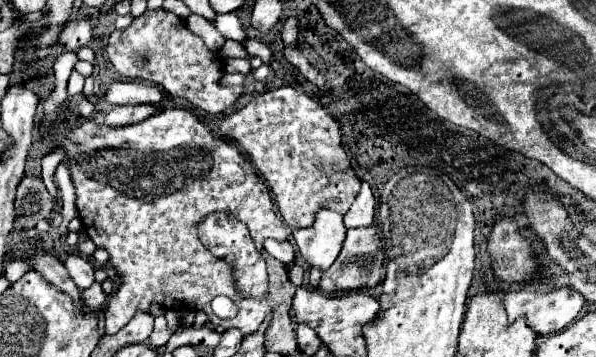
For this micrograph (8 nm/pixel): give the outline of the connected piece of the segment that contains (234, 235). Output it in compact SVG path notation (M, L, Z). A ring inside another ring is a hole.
M215 212L215 214L207 214L201 222L199 222L199 240L205 244L205 248L221 260L227 260L229 266L233 268L233 284L235 290L243 296L243 298L267 298L267 268L265 268L265 260L261 258L261 254L257 252L249 230L243 222L231 218L225 212Z

